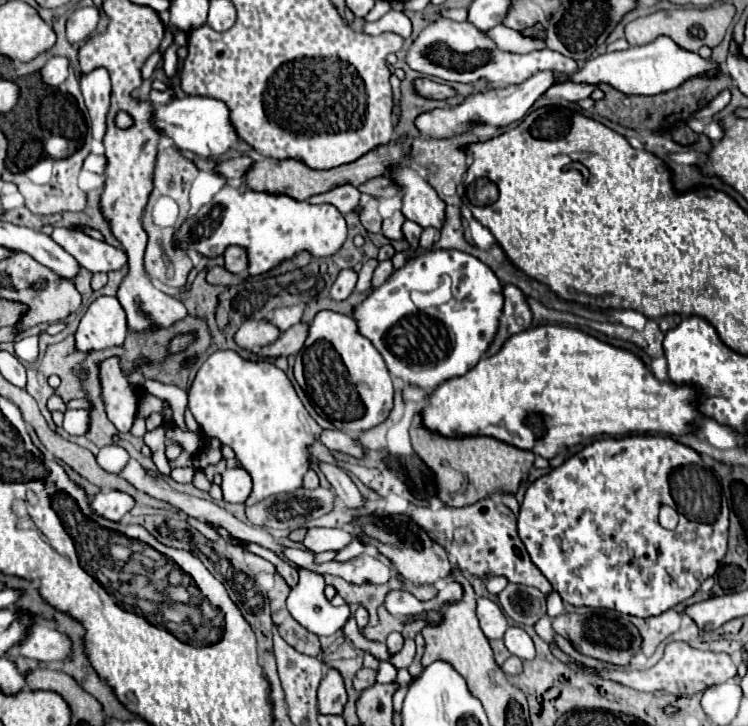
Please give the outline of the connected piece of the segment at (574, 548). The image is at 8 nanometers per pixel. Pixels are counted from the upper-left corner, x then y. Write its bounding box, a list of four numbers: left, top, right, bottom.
[518,437,728,619]

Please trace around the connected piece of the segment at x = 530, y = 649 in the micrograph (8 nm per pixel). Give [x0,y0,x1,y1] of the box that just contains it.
[504,627,534,659]

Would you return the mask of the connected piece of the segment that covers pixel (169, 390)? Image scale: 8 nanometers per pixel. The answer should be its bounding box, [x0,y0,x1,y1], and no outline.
[143,380,188,431]

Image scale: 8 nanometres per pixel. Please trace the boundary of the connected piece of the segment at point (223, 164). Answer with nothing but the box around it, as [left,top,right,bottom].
[214,157,252,181]

